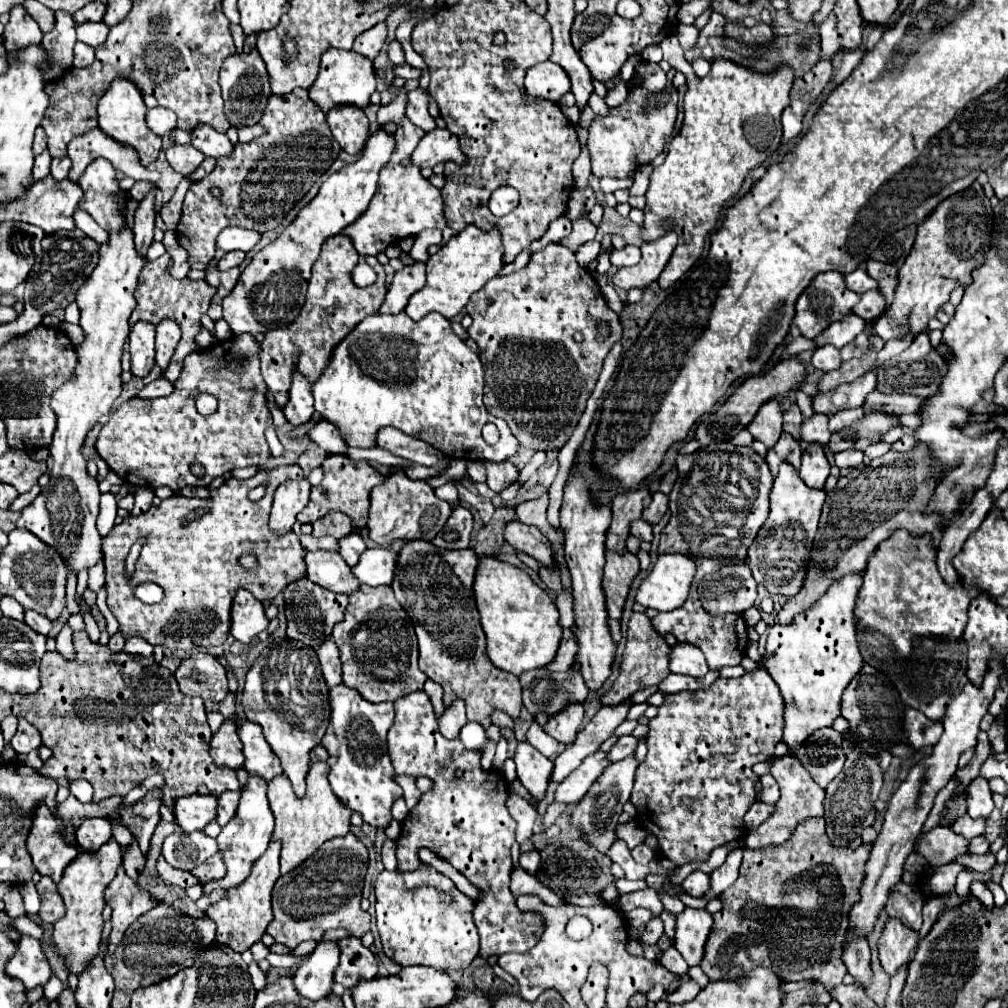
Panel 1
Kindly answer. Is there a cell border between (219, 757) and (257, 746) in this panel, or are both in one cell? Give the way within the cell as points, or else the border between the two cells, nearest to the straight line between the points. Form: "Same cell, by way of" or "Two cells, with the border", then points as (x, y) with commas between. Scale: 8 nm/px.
Two cells, with the border (229, 719), (234, 723), (234, 726), (237, 730), (238, 738), (241, 740), (242, 743), (242, 750), (244, 753), (244, 767)

